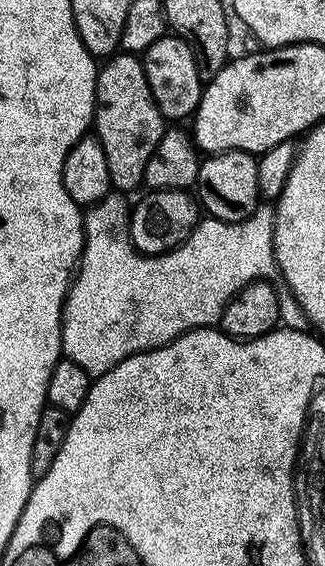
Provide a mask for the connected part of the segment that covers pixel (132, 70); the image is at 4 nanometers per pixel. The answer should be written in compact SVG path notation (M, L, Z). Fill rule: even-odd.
M118 52L98 69L97 106L93 109L93 120L95 137L107 156L110 183L121 192L133 190L137 185L140 187L147 160L165 133L167 122L153 103L145 67L138 55Z

